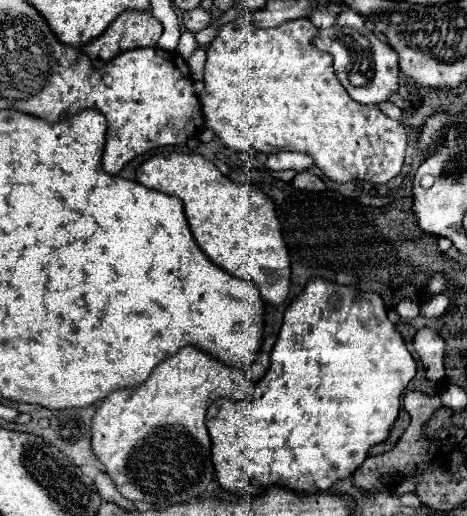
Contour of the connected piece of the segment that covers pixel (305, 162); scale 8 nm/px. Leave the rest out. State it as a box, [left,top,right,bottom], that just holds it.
[267,151,313,171]

